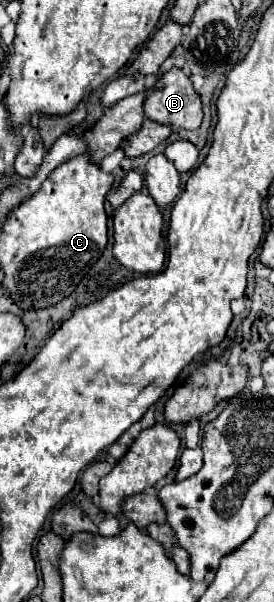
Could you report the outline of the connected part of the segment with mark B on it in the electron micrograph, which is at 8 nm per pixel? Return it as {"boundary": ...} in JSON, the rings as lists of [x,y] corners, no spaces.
{"boundary":[[[176,66],[160,74],[154,92],[144,102],[144,112],[150,120],[170,128],[198,130],[202,124],[200,96],[192,80]]]}

